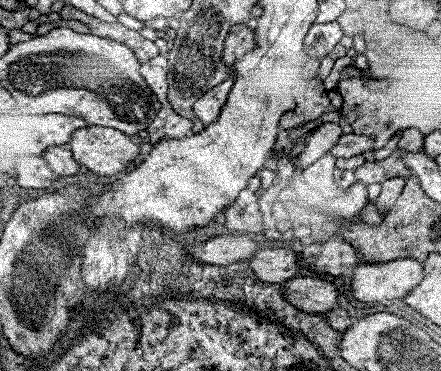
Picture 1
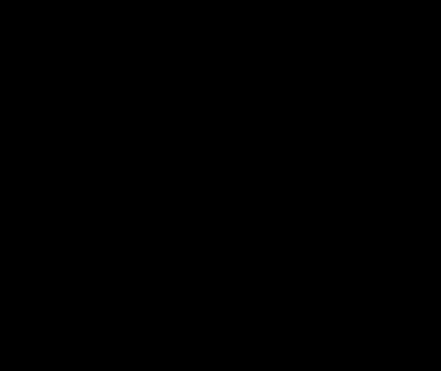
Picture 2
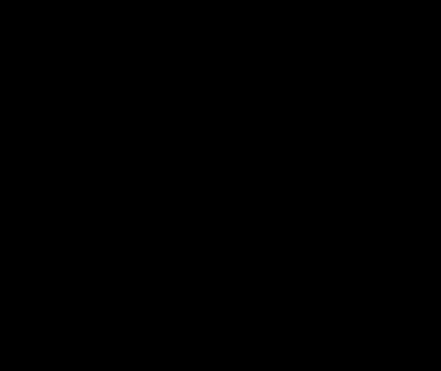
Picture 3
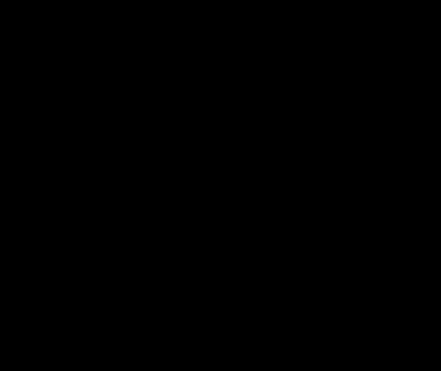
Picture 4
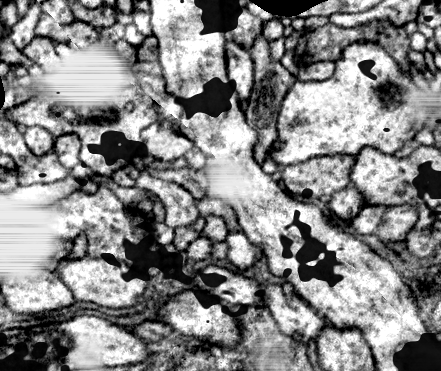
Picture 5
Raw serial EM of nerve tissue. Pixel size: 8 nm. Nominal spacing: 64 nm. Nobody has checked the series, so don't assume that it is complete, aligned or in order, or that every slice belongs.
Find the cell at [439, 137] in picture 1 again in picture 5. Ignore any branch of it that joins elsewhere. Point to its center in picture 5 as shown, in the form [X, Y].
[40, 142]

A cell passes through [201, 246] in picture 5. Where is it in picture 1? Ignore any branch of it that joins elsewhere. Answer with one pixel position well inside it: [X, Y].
[245, 218]

